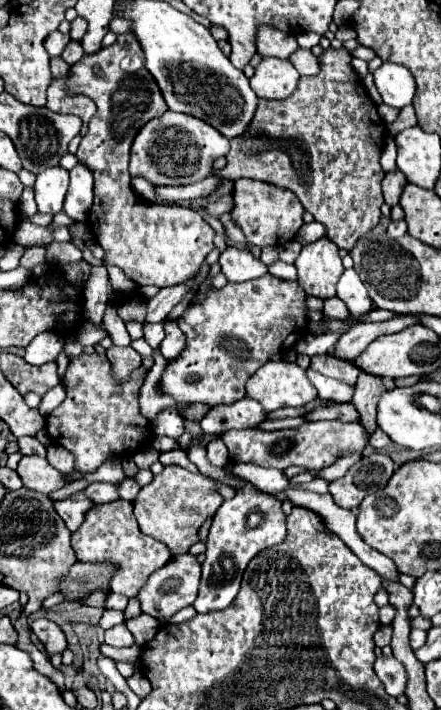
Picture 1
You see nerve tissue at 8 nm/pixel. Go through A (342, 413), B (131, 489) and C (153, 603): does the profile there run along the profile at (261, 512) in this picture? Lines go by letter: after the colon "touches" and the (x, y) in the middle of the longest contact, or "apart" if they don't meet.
A: apart
B: apart
C: touches (198, 584)

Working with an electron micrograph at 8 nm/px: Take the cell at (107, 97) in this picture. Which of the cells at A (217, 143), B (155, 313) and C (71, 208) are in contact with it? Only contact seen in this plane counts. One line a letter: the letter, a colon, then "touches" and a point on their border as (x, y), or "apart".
A: touches (134, 139)
B: touches (177, 284)
C: touches (92, 187)

